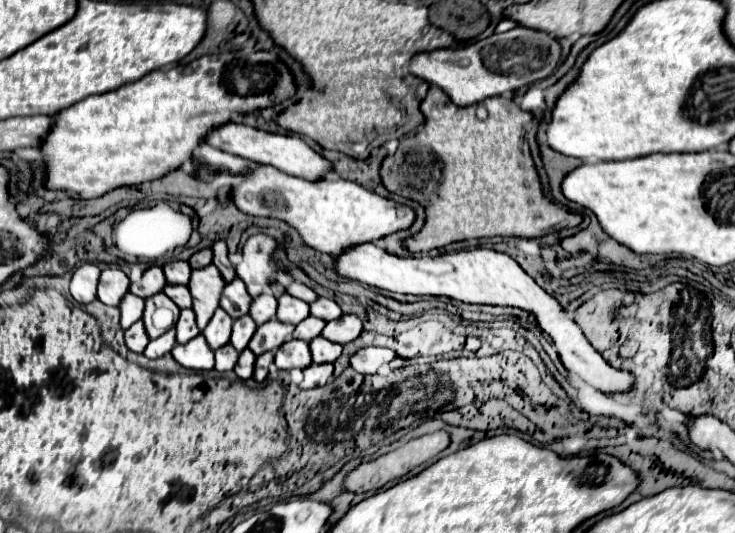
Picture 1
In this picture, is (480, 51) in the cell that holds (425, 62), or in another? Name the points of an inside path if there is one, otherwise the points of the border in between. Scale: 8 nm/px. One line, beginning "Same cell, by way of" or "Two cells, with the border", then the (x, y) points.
Same cell, by way of (463, 74), (476, 62)

